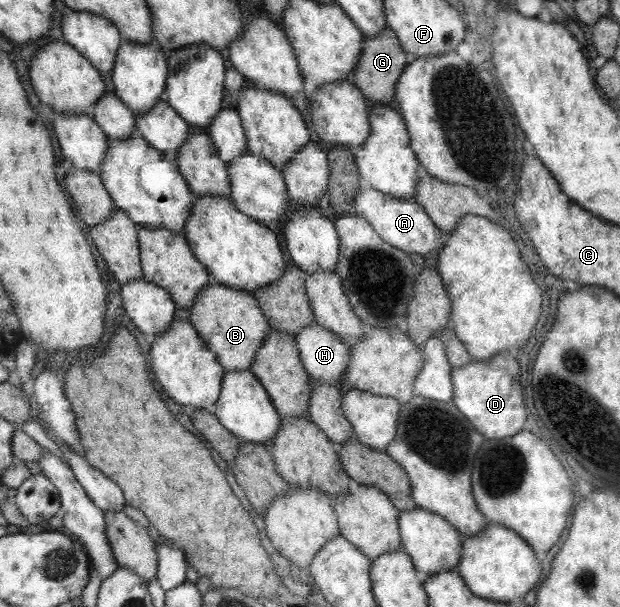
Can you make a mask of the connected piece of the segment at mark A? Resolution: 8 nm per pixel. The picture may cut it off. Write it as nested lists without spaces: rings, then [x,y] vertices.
[[[368,186],[360,187],[354,198],[353,208],[356,214],[366,218],[375,233],[389,245],[395,246],[395,249],[400,249],[405,254],[424,256],[431,251],[437,252],[442,247],[445,236],[430,220],[426,210],[413,199],[393,198]]]

